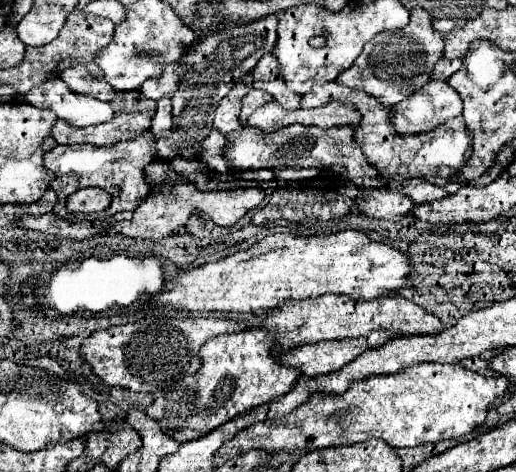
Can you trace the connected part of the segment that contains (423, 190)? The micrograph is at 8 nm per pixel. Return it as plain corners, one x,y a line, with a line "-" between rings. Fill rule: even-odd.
416,178
409,179
400,184
400,187
406,191
404,195
410,197
414,203
430,203
430,201
436,201
436,199
442,199
446,197
444,189
436,187
436,185
430,185
426,179

